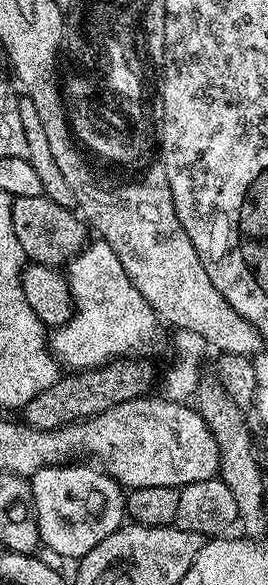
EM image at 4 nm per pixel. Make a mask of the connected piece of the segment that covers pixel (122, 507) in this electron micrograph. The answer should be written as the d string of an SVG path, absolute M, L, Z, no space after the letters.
M61 465L58 467L43 467L38 469L38 473L34 473L30 477L32 485L32 492L34 493L34 505L36 506L36 516L38 517L38 527L40 529L40 541L43 546L55 549L58 553L66 553L66 557L74 557L77 561L83 558L84 555L90 553L92 549L100 541L109 537L110 534L118 530L126 519L126 495L122 490L119 483L112 479L110 476L105 475L103 471L97 469L95 466L92 467L72 467L76 465Z

